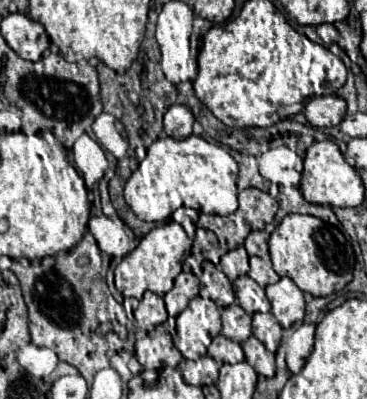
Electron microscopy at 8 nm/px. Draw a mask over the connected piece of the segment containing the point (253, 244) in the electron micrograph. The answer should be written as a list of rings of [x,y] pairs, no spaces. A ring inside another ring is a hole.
[[[252,231],[244,241],[244,247],[246,247],[248,255],[268,259],[268,237],[270,235],[266,231]]]

